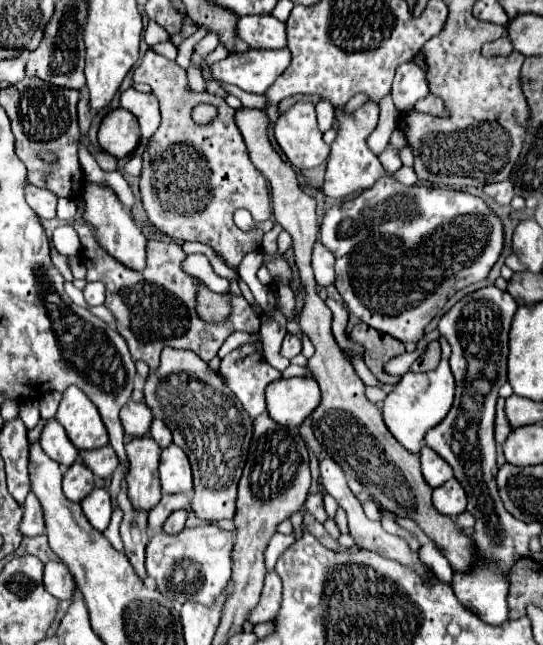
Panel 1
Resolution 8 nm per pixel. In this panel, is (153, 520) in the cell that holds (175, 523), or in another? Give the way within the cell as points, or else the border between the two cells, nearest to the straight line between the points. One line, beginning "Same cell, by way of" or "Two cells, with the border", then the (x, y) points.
Two cells, with the border (163, 529), (164, 522), (166, 522), (168, 516), (170, 516), (172, 512), (175, 512), (179, 509), (187, 509), (187, 511), (189, 511)

